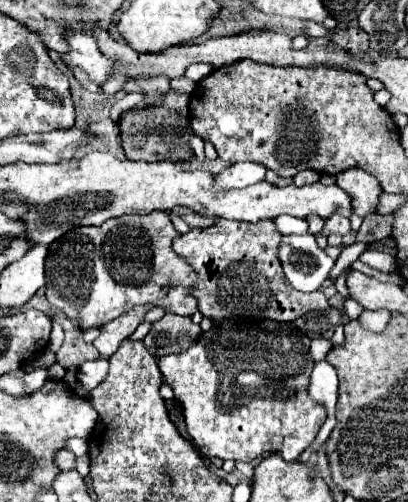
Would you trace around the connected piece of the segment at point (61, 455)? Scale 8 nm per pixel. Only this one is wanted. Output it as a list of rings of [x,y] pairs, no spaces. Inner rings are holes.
[[[62,449],[56,454],[55,464],[63,471],[76,467],[77,457],[68,449]]]

